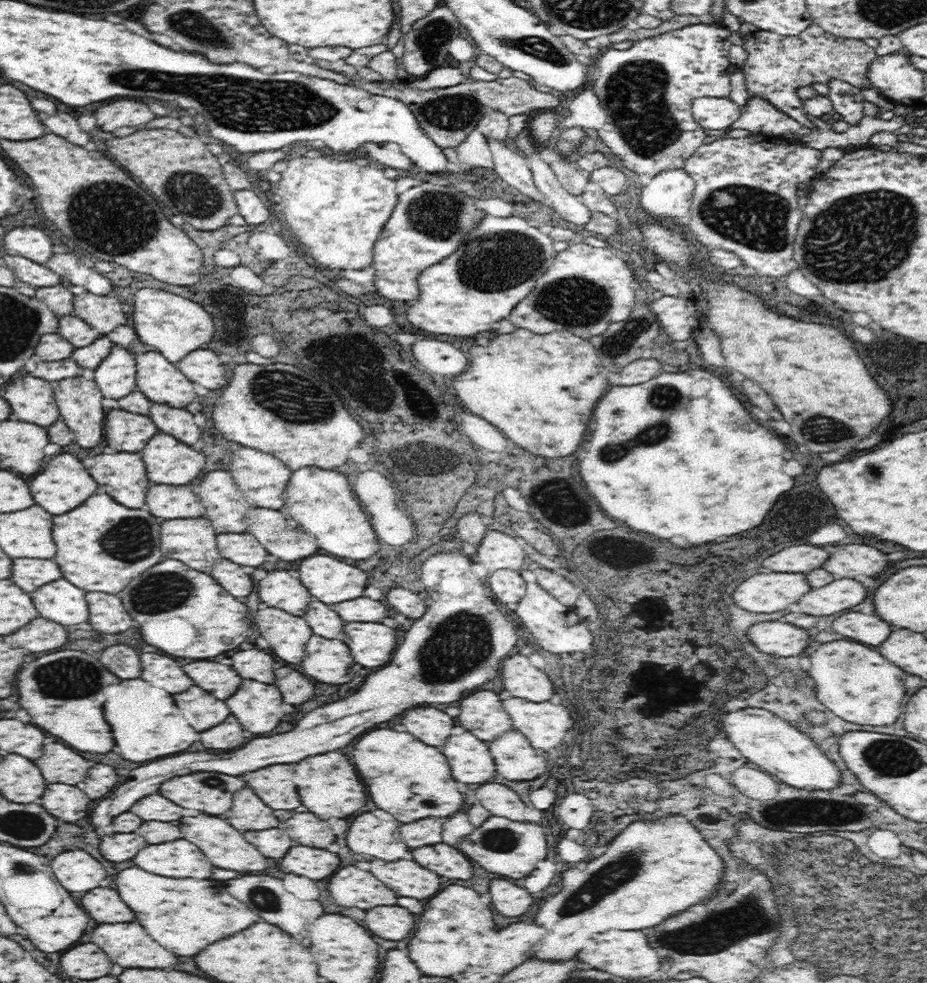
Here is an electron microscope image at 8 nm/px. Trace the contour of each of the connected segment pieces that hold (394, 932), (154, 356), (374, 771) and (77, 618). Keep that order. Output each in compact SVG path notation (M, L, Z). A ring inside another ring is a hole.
M378 906L366 912L366 928L384 940L404 940L414 930L414 914L400 906Z
M146 352L134 358L138 370L138 392L142 392L148 400L168 404L172 408L186 408L198 398L194 394L194 382L160 352Z
M372 730L354 744L352 760L376 806L404 824L420 818L446 818L464 808L464 794L458 790L442 748L426 746L408 732Z
M62 578L38 588L30 596L42 618L48 618L62 626L74 626L90 622L86 594L88 592Z

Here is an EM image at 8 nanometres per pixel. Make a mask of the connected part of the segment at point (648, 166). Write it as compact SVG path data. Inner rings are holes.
M694 24L660 36L652 36L640 42L634 42L628 50L608 48L596 54L592 64L592 90L600 98L600 104L606 112L606 124L598 130L600 138L612 154L616 154L626 168L636 174L656 176L664 170L678 170L686 166L686 160L702 146L706 134L692 116L692 106L698 98L728 98L730 94L730 74L736 70L728 62L732 44L728 42L732 32L722 24Z

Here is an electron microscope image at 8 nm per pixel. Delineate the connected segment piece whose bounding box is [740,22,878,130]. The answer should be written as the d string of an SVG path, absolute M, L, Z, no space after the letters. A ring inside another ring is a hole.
M812 22L802 34L798 36L782 36L768 30L758 30L754 34L742 36L744 48L748 52L748 60L740 68L746 78L748 96L758 96L776 106L784 116L790 116L798 124L814 130L814 124L806 118L804 100L798 96L798 90L804 86L812 86L816 82L826 84L830 80L842 80L856 88L874 88L868 80L868 66L876 60L876 48L866 46L862 40L840 38L818 24Z

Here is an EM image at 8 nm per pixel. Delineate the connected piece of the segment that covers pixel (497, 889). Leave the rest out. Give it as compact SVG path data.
M494 878L490 882L490 894L492 906L506 918L520 916L532 906L532 894L506 878Z

